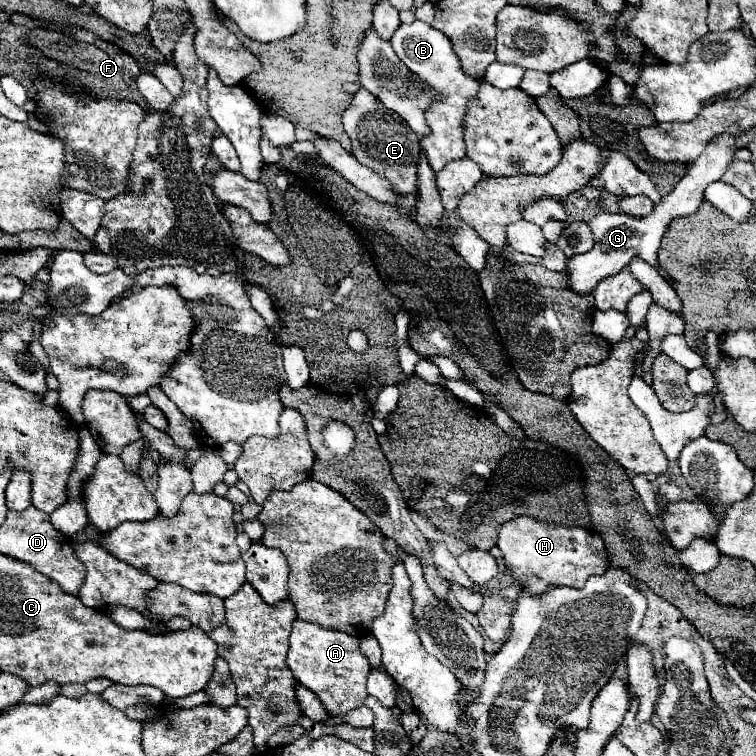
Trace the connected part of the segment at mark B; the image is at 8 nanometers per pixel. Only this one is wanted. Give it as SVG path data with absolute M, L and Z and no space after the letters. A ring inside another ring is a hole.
M414 21L410 25L400 25L390 43L392 43L396 55L400 57L400 61L410 71L414 71L418 77L422 77L440 95L440 101L434 101L426 113L426 121L428 121L432 133L422 137L422 141L420 141L430 167L438 173L446 163L450 163L454 159L462 159L466 155L464 113L466 113L468 101L476 99L480 83L476 79L464 75L464 71L460 67L460 59L452 51L448 37L444 33L436 31L428 23Z

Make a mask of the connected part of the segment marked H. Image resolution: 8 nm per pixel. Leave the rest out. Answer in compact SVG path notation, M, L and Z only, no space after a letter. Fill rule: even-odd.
M518 517L504 527L500 527L498 547L504 557L506 569L518 581L520 587L532 593L544 593L550 587L568 585L568 587L584 587L588 577L606 573L608 557L604 549L604 541L598 533L582 527L562 527L538 523L532 517Z

